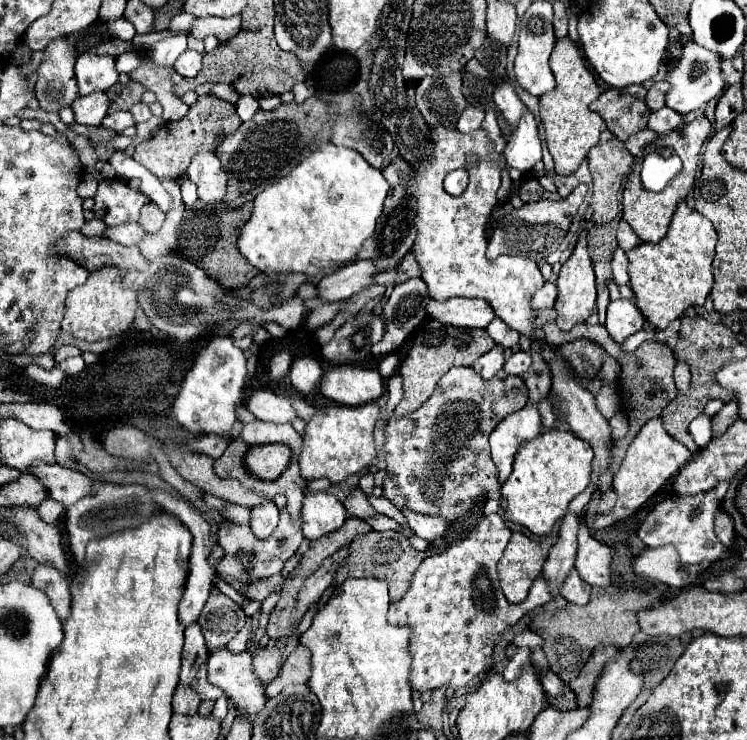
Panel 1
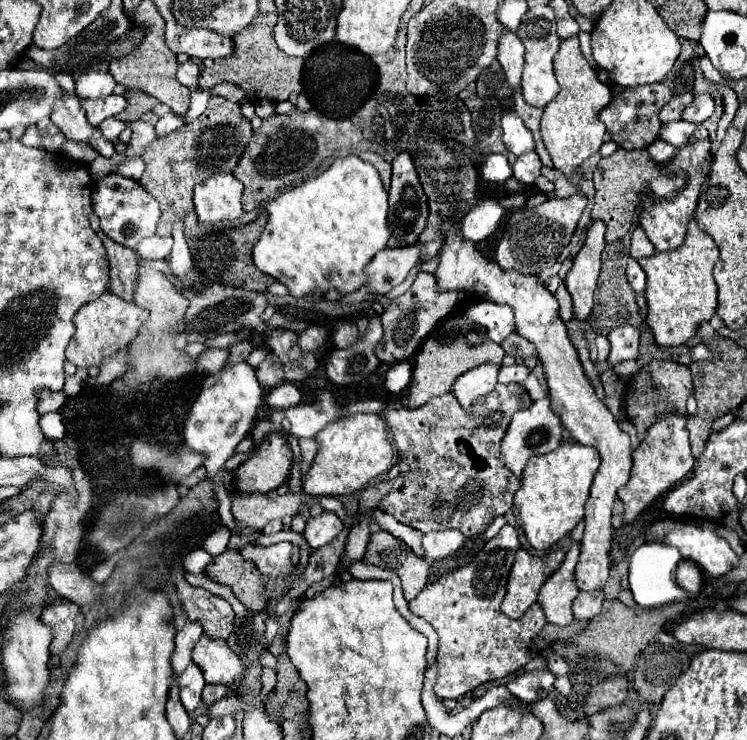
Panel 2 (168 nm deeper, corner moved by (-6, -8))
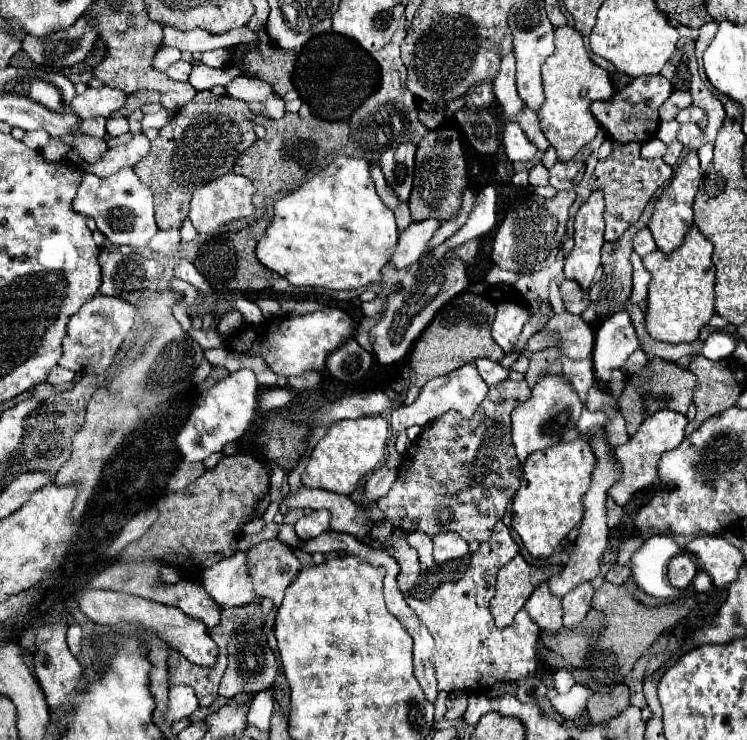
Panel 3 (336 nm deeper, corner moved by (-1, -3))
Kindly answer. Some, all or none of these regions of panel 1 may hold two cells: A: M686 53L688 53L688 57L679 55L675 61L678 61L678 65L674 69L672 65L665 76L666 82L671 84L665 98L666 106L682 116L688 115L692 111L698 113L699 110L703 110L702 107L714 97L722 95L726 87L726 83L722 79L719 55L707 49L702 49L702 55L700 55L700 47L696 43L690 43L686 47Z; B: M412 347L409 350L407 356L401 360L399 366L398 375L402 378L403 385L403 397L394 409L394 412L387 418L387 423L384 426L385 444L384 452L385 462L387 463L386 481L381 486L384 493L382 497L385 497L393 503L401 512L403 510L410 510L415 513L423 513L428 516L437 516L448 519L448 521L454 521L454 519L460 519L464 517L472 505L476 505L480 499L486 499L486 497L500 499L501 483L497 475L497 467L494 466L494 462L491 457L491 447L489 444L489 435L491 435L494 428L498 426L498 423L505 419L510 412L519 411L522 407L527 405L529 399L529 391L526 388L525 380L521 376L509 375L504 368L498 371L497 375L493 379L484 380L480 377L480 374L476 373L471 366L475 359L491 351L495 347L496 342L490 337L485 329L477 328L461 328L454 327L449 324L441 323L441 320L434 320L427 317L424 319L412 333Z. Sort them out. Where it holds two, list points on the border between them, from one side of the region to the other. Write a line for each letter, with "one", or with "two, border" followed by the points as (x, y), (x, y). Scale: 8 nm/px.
A: one
B: two, border (470, 366), (453, 366), (437, 382), (429, 397), (417, 408), (401, 415), (393, 413)

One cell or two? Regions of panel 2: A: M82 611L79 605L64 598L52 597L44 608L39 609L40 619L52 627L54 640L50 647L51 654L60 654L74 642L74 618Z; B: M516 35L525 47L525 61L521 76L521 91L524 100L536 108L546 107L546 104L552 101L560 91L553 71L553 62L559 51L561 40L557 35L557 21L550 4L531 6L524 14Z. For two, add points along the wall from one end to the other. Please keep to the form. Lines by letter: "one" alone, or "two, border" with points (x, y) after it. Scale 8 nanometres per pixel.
A: one
B: one

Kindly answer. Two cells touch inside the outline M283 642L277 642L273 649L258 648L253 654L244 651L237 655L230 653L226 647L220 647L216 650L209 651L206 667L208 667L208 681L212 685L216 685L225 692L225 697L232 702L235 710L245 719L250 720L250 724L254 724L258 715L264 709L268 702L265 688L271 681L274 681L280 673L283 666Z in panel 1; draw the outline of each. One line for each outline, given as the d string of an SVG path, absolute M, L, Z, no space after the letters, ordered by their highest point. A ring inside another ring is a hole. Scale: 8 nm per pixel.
M277 642L273 649L258 648L252 654L252 667L260 683L266 688L274 681L283 666L283 642Z
M220 647L216 650L209 651L208 659L205 661L208 667L208 681L212 685L216 685L225 692L225 697L232 702L235 710L245 719L250 720L250 724L254 724L258 715L264 709L268 702L265 693L265 687L260 683L258 676L255 675L252 667L252 654L244 651L237 655L230 653L226 647Z

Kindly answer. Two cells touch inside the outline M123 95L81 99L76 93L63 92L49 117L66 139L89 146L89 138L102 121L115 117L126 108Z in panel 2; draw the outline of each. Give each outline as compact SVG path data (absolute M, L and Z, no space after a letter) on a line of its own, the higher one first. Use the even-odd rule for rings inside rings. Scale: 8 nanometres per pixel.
M63 92L56 100L49 117L66 139L89 146L89 138L95 127L88 123L82 102L83 100L76 93Z
M112 94L98 99L83 99L82 108L88 123L92 127L99 128L102 121L124 111L126 104L126 98L123 95Z

